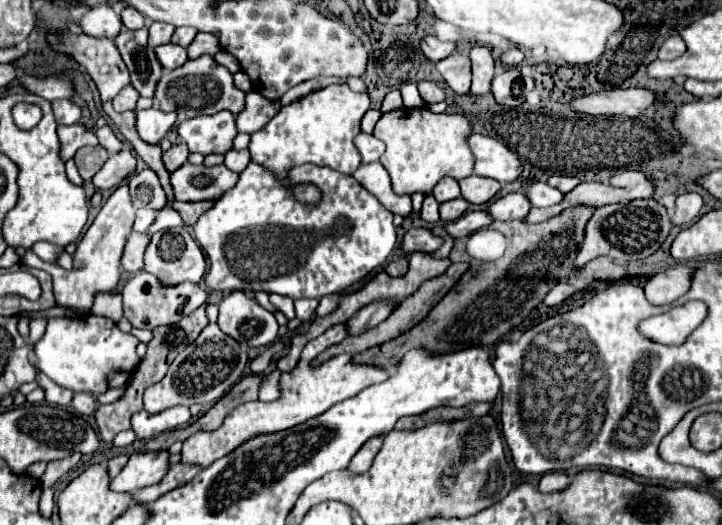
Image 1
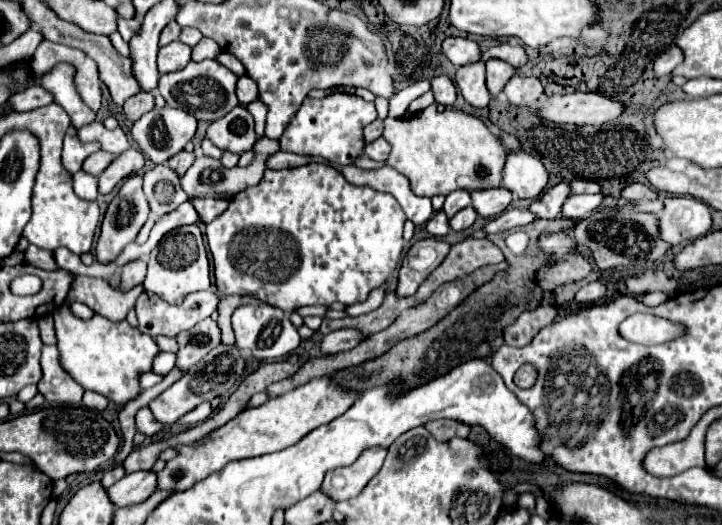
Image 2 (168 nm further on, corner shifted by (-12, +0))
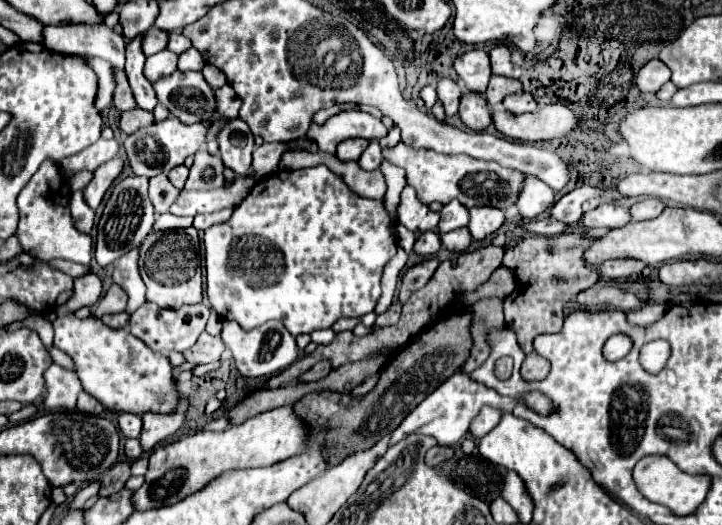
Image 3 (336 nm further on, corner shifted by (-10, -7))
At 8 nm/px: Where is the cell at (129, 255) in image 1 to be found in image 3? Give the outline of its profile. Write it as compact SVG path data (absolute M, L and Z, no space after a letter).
M114 283L108 289L108 293L96 303L96 307L92 309L92 315L100 317L104 313L122 313L122 311L126 311L126 291L122 291L122 287Z

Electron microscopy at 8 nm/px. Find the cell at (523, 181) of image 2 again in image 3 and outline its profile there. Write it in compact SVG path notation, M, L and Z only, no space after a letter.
M526 175L526 183L522 183L522 191L518 195L518 211L524 219L536 219L542 211L552 207L554 203L554 189L534 175Z

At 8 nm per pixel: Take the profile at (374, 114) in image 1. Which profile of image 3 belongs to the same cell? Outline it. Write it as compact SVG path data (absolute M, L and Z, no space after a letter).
M346 139L338 145L336 157L342 161L358 161L362 151L368 147L368 143L370 141L366 141L366 139Z

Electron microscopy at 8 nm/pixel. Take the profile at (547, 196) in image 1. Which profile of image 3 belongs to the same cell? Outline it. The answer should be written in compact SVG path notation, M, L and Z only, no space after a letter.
M602 203L598 205L596 209L584 213L578 221L578 227L588 231L588 229L594 229L594 227L622 227L630 221L630 211L622 205L616 205L616 203Z

